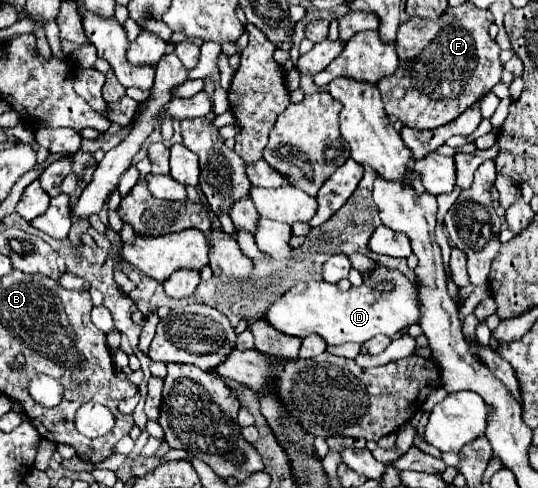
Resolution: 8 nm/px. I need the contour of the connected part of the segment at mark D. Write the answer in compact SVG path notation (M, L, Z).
M377 265L363 281L363 285L351 287L345 293L327 281L297 283L265 311L265 317L269 323L273 323L275 329L287 335L303 339L311 333L317 333L327 341L327 345L341 345L349 341L363 345L379 333L395 337L401 331L407 331L411 325L419 325L419 285L415 277L405 275L399 269Z

